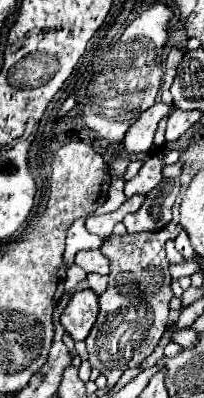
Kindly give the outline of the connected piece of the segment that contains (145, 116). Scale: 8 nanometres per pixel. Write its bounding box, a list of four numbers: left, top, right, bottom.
[124,102,172,152]

